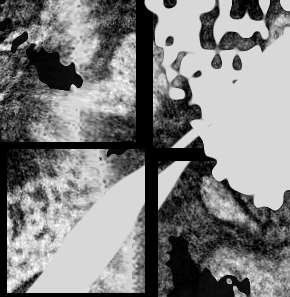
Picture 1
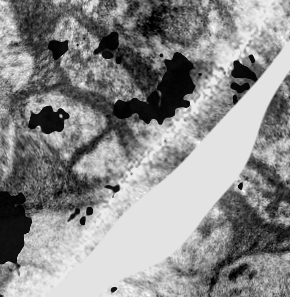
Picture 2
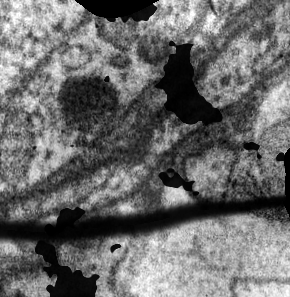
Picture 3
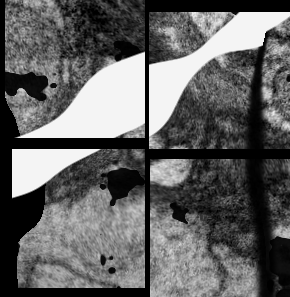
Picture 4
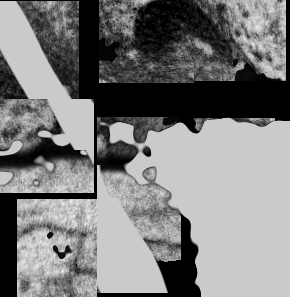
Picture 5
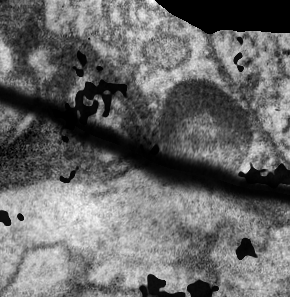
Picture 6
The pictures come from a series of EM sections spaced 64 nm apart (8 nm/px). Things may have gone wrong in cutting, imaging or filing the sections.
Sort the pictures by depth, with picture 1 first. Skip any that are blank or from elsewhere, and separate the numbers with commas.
1, 4, 3, 2, 6, 5

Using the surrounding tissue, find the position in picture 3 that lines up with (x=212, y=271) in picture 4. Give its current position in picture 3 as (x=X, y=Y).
(x=135, y=269)

